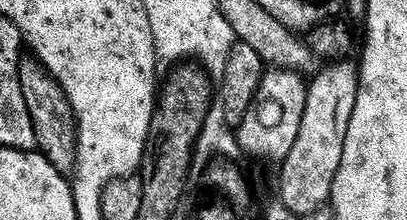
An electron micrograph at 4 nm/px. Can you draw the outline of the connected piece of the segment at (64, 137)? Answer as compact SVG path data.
M24 58L20 62L20 81L26 98L26 106L30 110L30 118L34 122L36 131L36 148L56 169L68 178L76 170L76 137L74 129L76 118L72 115L72 108L68 99L54 77L35 58Z

